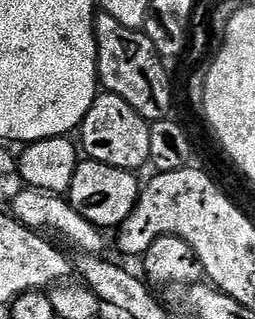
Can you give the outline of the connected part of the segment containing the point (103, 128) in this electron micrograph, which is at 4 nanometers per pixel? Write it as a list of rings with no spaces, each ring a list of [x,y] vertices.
[[[104,91],[96,96],[78,130],[78,141],[83,156],[89,161],[133,171],[140,171],[143,165],[147,166],[150,162],[150,124],[117,94]]]

